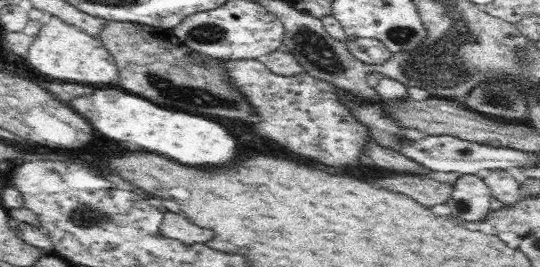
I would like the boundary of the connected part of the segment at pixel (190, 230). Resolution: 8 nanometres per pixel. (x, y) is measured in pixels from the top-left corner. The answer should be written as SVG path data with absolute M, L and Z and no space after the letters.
M164 213L163 221L159 225L159 233L164 238L175 239L185 245L192 246L192 243L204 243L206 239L210 239L210 231L190 223L186 217L176 215L176 213Z

